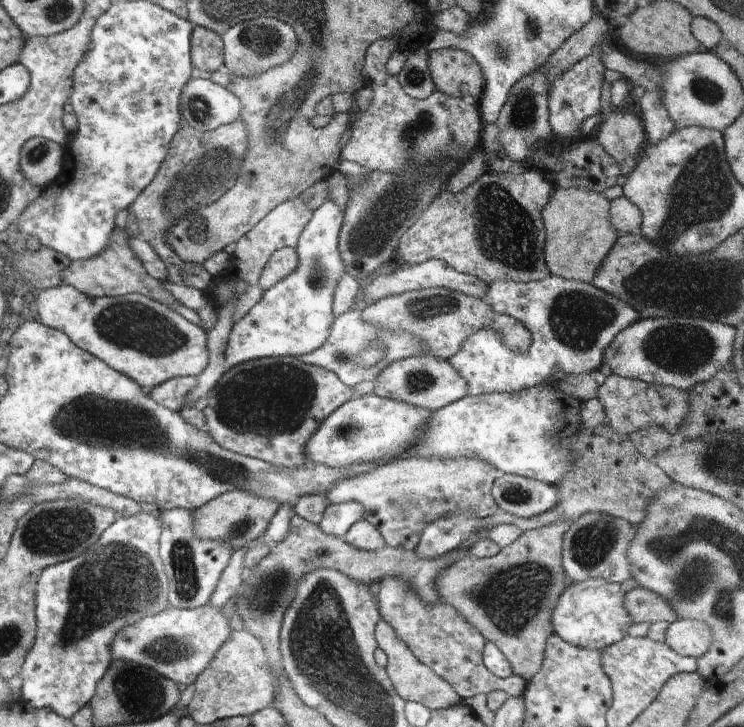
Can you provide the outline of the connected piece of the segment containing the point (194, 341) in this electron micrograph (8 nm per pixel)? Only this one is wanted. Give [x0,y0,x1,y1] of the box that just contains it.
[33,283,208,390]

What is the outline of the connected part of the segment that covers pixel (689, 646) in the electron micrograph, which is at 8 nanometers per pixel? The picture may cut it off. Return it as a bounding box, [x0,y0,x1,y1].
[665,619,713,657]

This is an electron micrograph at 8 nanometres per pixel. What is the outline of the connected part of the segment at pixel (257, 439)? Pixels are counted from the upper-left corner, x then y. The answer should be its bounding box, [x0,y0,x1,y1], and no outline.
[203,357,356,469]

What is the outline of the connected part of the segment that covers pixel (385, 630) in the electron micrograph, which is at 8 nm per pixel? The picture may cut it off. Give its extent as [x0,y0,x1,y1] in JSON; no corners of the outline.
[375,618,464,711]

